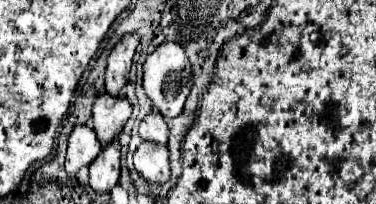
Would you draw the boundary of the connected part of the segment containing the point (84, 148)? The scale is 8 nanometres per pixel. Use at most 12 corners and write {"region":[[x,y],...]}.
{"region":[[77,124],[69,134],[65,170],[75,176],[101,152],[95,130]]}

